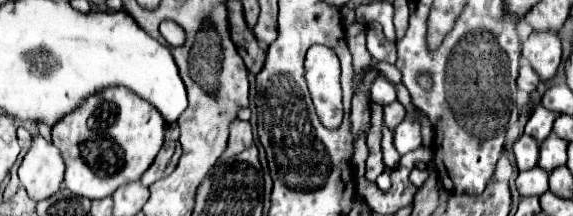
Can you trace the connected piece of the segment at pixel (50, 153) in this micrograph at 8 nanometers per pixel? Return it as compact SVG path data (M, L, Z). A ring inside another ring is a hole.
M40 134L32 138L32 148L26 152L18 176L32 200L46 200L60 190L64 180L64 160L58 148L46 142Z

